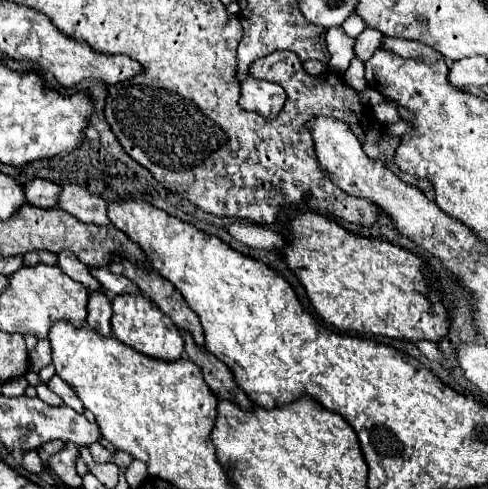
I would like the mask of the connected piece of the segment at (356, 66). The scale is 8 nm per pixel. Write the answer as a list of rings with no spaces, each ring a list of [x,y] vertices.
[[[354,58],[354,60],[350,62],[348,70],[344,72],[344,80],[346,80],[352,88],[356,88],[358,92],[366,88],[366,80],[364,80],[364,64],[362,64],[358,58]]]

